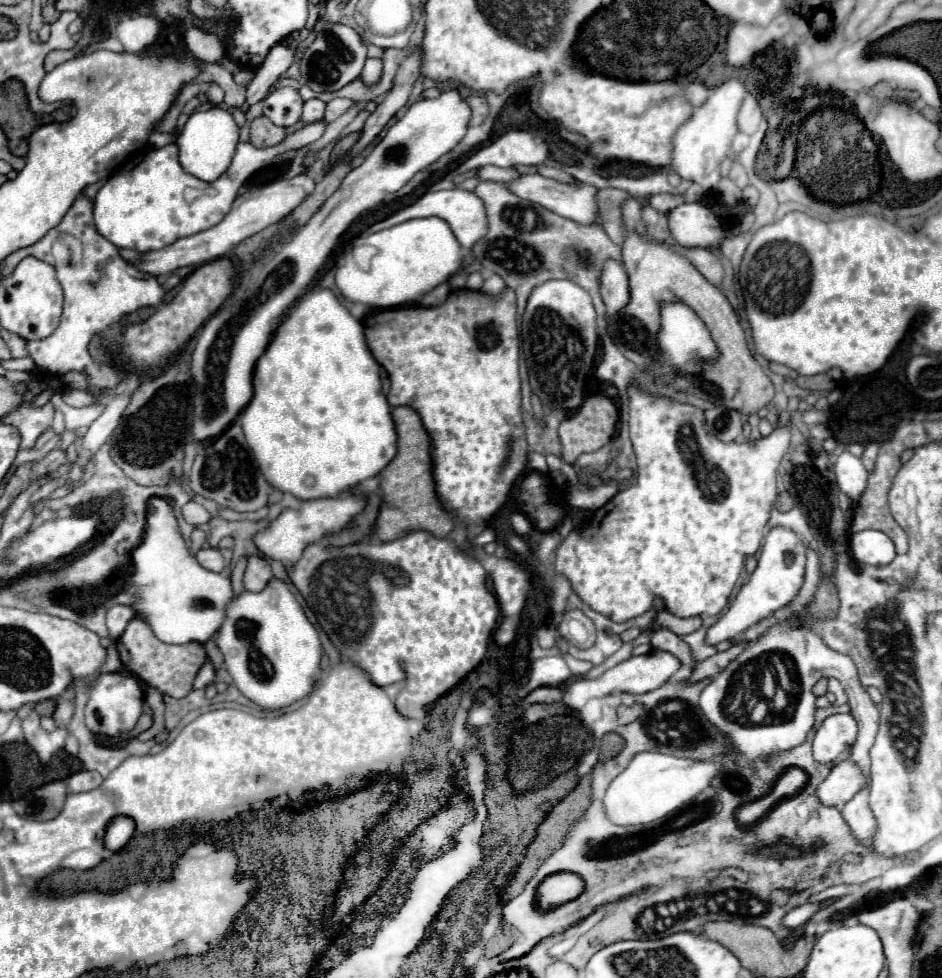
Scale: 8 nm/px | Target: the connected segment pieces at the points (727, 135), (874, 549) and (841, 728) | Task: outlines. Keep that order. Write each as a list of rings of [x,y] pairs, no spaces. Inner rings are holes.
[[[730,78],[724,84],[712,88],[710,98],[704,106],[696,108],[692,120],[688,120],[674,136],[674,150],[672,150],[672,166],[676,172],[692,182],[698,182],[702,186],[712,186],[712,180],[718,180],[718,166],[728,156],[732,138],[738,132],[736,116],[740,110],[740,104],[746,96],[746,88],[738,78]]]
[[[864,530],[852,534],[850,552],[856,558],[856,562],[870,566],[888,566],[896,558],[894,542],[878,530]]]
[[[834,714],[822,722],[814,736],[814,758],[822,764],[842,758],[858,736],[858,724],[852,714]]]

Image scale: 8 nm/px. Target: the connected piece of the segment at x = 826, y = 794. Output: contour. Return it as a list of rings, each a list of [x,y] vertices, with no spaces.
[[[842,760],[832,768],[828,778],[818,786],[818,798],[830,806],[848,802],[864,786],[864,782],[866,780],[860,768],[850,760]]]

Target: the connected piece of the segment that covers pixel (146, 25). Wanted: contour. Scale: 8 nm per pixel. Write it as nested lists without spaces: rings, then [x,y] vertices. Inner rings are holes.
[[[138,16],[118,24],[116,38],[126,52],[142,52],[156,42],[160,34],[160,22],[152,16]]]

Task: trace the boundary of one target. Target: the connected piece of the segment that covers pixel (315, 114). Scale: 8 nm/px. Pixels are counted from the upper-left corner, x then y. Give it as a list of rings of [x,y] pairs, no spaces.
[[[312,98],[308,102],[304,102],[304,112],[302,112],[302,122],[310,124],[310,122],[318,122],[324,118],[324,108],[326,104],[318,98]]]

